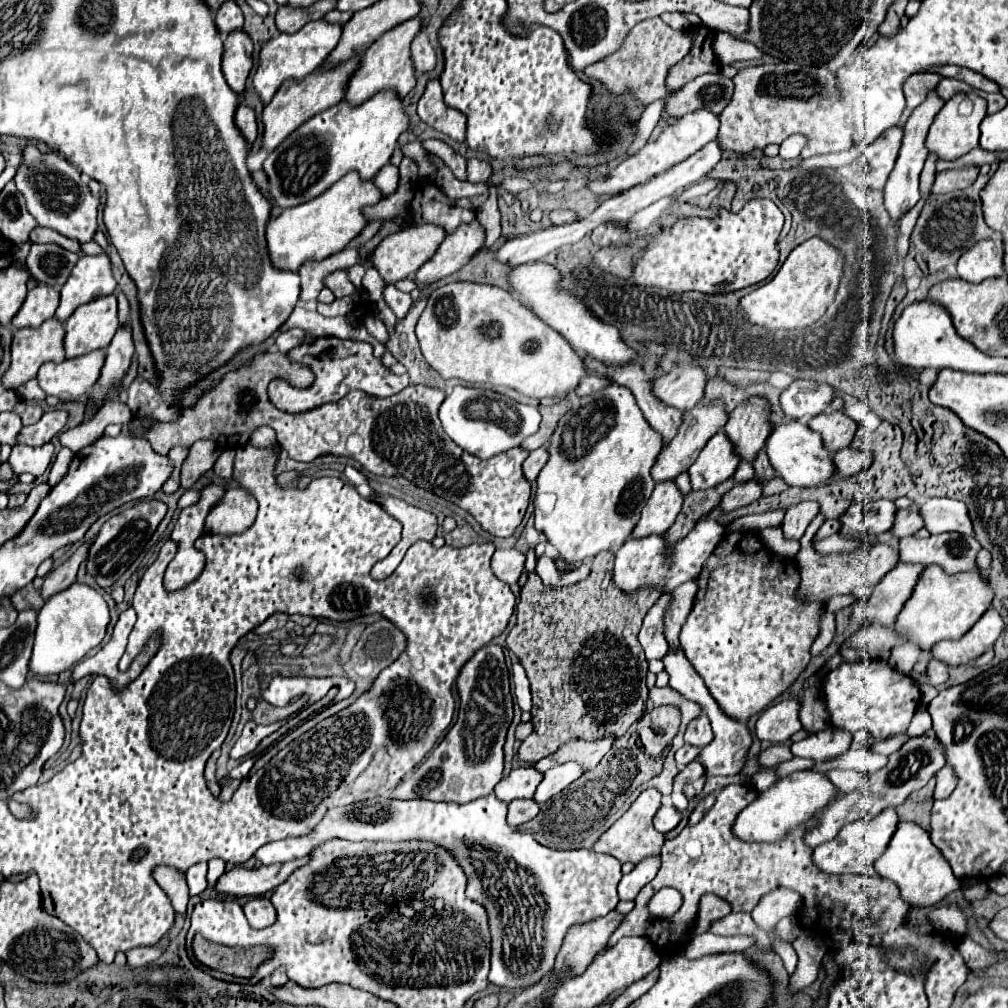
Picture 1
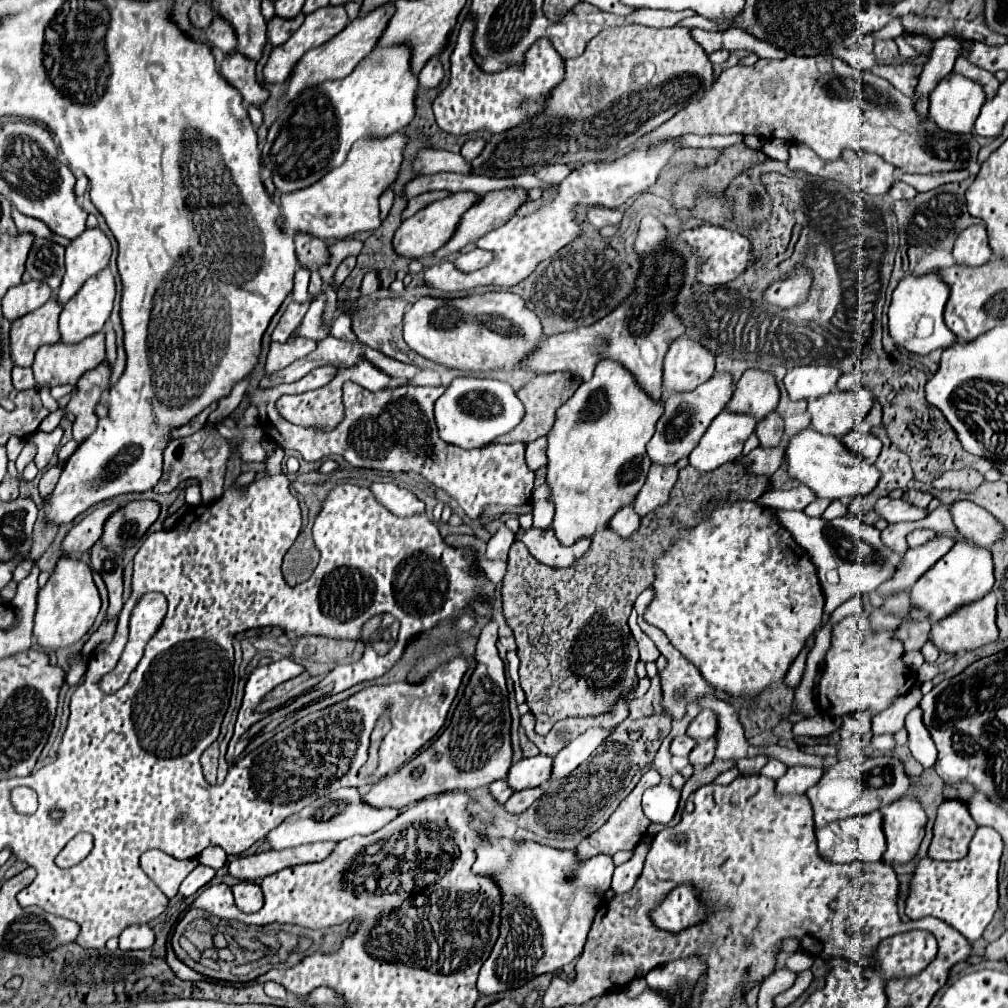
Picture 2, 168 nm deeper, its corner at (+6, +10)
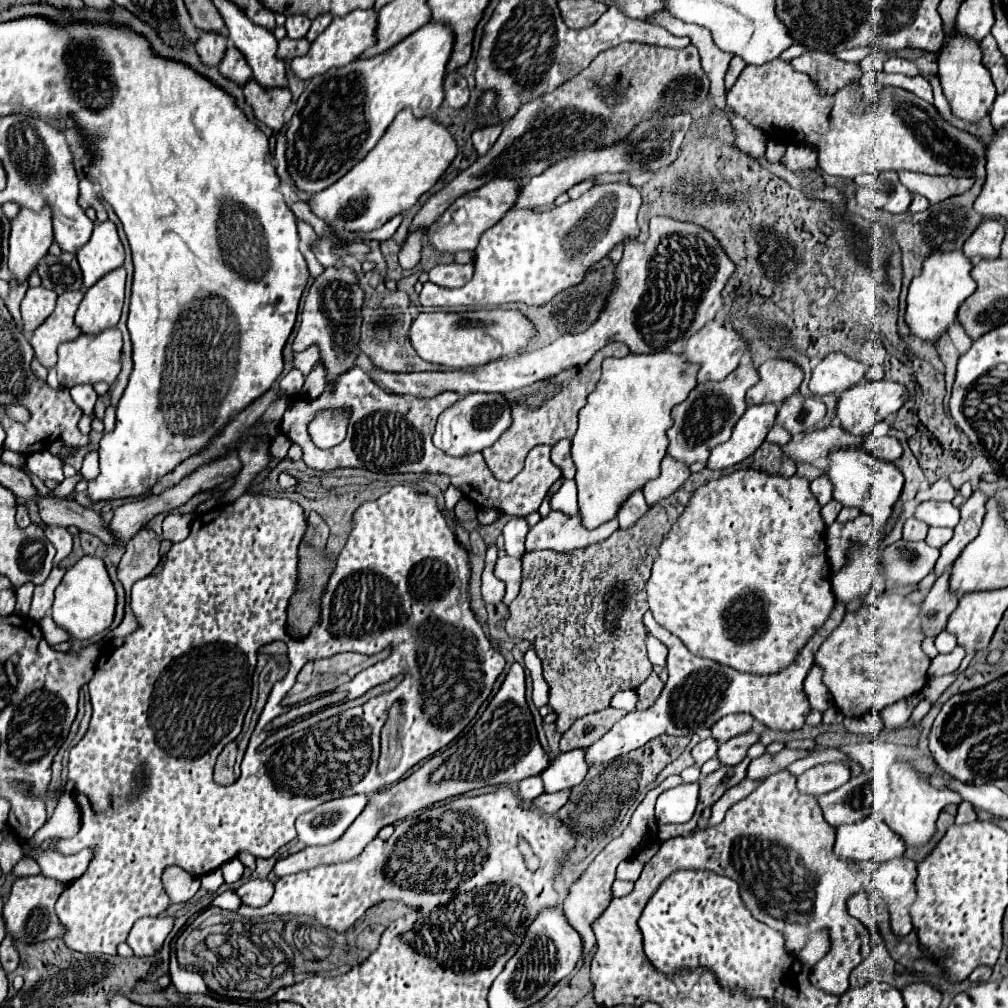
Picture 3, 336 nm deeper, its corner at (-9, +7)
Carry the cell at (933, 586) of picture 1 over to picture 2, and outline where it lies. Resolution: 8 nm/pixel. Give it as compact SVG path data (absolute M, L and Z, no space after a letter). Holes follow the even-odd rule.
M961 538L939 562L935 562L917 580L917 584L911 588L911 602L915 608L929 612L931 616L929 620L935 622L955 612L963 604L969 604L975 598L983 598L993 588L993 582L995 582L995 576L993 576L991 552L987 548L979 548L979 546L975 548L965 538Z

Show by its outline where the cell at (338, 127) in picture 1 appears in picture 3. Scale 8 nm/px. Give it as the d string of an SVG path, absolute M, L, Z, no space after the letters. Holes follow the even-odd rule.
M426 23L424 27L420 27L418 31L414 31L404 41L400 41L378 57L356 59L344 67L330 69L324 75L314 77L296 101L294 117L290 119L286 129L288 175L294 181L296 189L312 195L344 177L378 143L386 127L402 109L412 109L416 119L432 115L444 101L442 81L446 75L446 63L452 51L452 43L452 31L446 25Z

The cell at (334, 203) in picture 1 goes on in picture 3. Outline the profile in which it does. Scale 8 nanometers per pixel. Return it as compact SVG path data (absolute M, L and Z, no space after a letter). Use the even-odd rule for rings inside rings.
M404 109L368 157L364 157L360 165L354 165L348 171L348 177L336 181L332 189L312 195L308 205L314 215L324 219L338 233L368 233L380 229L380 225L410 209L422 193L432 189L452 163L456 151L454 137L446 127L438 125L432 117L414 119L412 113Z

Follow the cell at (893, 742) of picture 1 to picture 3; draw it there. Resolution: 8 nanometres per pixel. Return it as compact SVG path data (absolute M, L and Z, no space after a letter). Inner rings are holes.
M948 674L941 677L931 677L928 679L922 692L926 699L930 700L932 707L936 706L938 698L956 680L956 676Z

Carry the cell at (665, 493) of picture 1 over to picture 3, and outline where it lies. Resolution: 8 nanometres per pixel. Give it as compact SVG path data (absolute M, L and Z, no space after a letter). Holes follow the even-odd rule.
M666 455L662 459L662 473L658 479L652 479L644 485L642 493L648 501L648 505L656 505L656 501L662 501L662 497L672 495L676 489L680 489L680 485L690 477L690 469L686 463L672 459L670 455Z

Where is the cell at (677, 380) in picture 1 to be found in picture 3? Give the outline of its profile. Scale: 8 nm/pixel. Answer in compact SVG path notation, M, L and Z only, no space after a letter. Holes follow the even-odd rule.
M716 321L704 325L694 333L684 347L684 357L692 365L700 365L698 383L724 381L736 367L740 357L748 351L744 339Z

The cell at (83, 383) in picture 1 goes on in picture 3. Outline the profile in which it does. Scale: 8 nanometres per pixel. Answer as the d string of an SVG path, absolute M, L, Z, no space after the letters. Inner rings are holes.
M116 327L106 329L98 337L80 335L74 341L62 343L58 347L58 363L56 363L60 385L68 387L68 389L74 385L80 385L80 383L94 385L98 381L112 385L120 373L120 351L122 351L122 333Z

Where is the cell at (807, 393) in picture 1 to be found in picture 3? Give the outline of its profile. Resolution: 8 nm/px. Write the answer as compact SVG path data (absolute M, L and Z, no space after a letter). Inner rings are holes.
M832 353L814 367L808 387L812 395L846 391L848 387L854 387L856 383L860 383L866 371L868 367L864 363L854 361L842 353Z

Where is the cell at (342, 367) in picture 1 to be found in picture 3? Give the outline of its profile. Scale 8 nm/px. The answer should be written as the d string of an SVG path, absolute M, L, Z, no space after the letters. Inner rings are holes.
M324 409L308 423L308 433L320 449L328 449L344 441L350 409Z

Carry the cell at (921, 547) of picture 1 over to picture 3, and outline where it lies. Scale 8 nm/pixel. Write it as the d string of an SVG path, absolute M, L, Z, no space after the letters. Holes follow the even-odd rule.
M930 527L928 535L926 535L926 543L940 549L942 545L946 545L952 537L952 529L940 529L940 527Z

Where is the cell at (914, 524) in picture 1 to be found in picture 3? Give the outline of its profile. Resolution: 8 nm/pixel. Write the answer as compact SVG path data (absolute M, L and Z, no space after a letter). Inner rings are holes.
M940 479L932 487L928 487L926 491L918 491L916 499L918 501L930 501L930 499L934 499L934 501L952 501L954 495L956 495L956 491L948 483L948 479Z

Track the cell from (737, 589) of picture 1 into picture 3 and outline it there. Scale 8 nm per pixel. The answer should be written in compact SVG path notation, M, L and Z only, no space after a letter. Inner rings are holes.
M754 469L746 471L736 471L732 475L720 477L716 481L710 481L696 489L692 499L688 501L684 513L680 519L674 523L672 531L666 535L658 549L658 557L652 565L652 577L648 579L646 591L648 591L648 605L654 615L654 619L668 629L672 635L676 635L690 653L712 659L720 665L728 665L740 673L758 673L758 675L768 675L768 673L780 673L780 669L786 669L796 661L800 655L800 649L804 649L804 641L820 629L818 625L824 625L824 621L830 617L836 597L832 595L830 587L830 567L828 567L828 557L826 557L826 541L824 541L824 521L820 517L820 505L816 503L814 495L810 493L810 483L802 477L780 477L780 475L766 475Z

